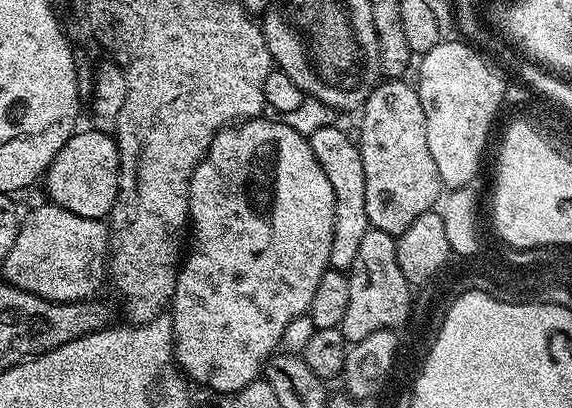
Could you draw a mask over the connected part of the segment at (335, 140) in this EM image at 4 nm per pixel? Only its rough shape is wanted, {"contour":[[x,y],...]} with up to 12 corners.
{"contour":[[340,126],[308,136],[335,189],[332,270],[371,230],[361,148]]}

